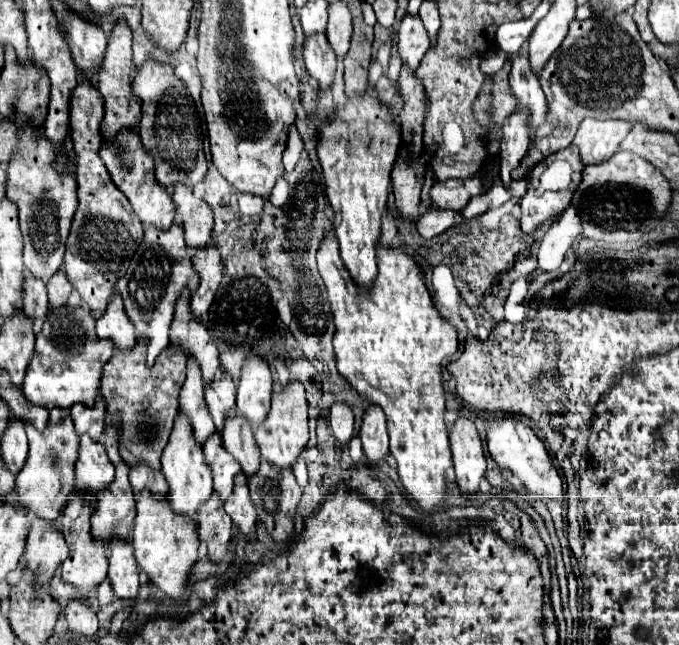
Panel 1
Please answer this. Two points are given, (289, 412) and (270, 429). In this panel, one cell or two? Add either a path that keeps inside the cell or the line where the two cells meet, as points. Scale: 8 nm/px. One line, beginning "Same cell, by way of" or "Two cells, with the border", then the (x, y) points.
Same cell, by way of (281, 422)

